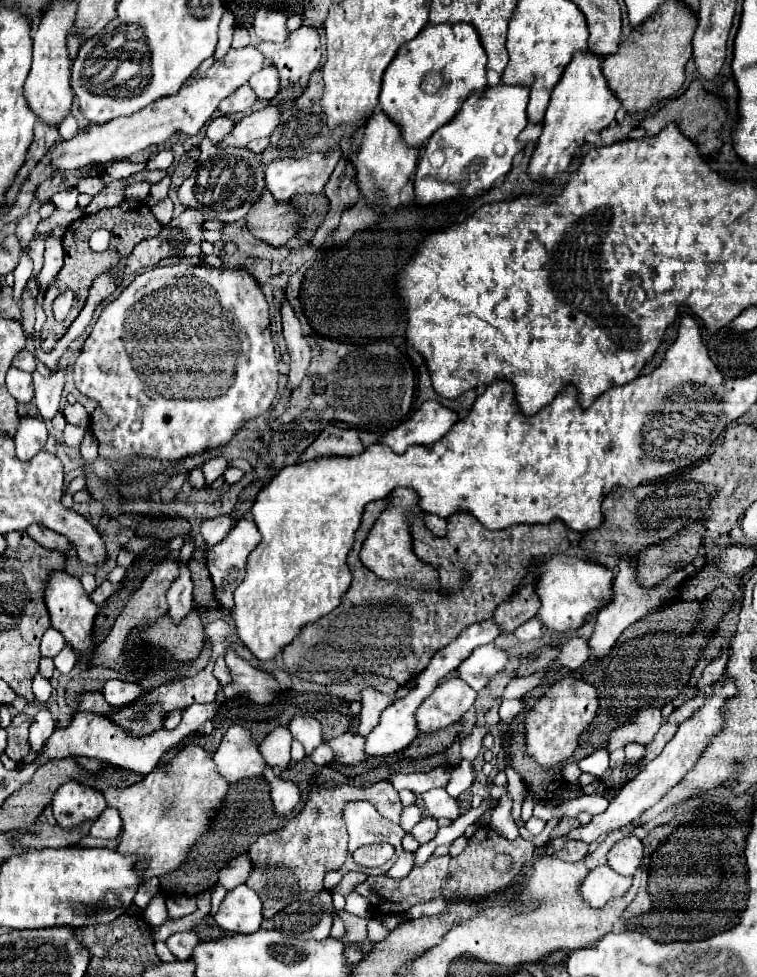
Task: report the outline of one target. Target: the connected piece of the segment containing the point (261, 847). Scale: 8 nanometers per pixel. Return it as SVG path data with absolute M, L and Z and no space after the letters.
M380 780L374 788L362 786L340 786L340 788L314 788L310 802L304 810L292 818L284 828L258 836L258 840L248 848L252 860L252 874L246 880L246 886L252 888L262 904L264 918L272 918L276 912L294 902L302 890L324 890L322 878L324 872L336 870L344 864L348 852L348 834L342 824L342 804L350 800L368 800L376 810L392 822L398 822L402 812L402 802L398 792L388 780Z

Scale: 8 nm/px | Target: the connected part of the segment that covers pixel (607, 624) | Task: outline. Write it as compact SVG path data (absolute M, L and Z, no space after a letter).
M620 556L619 558L619 572L614 578L614 596L612 600L598 612L598 622L596 622L596 628L594 628L594 636L590 638L590 660L600 660L608 654L608 650L612 648L614 640L622 634L624 628L628 628L630 624L634 624L636 620L640 620L642 616L646 616L648 612L652 612L654 608L658 608L664 600L664 596L676 586L680 584L684 578L686 578L686 570L676 570L670 574L670 578L664 578L662 582L654 584L654 586L642 586L640 580L638 580L638 568L630 562L630 558L626 556Z

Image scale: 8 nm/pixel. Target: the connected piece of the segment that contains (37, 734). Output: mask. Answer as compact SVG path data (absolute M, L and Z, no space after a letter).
M40 706L32 726L30 726L30 744L32 744L32 750L38 754L44 740L54 732L54 720L52 720L52 714L48 710L48 706Z

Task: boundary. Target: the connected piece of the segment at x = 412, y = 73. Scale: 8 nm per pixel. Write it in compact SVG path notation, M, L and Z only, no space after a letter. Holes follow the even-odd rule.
M440 24L440 26L424 26L422 32L410 40L406 46L402 46L398 50L398 56L390 62L390 68L386 68L384 72L384 80L382 80L382 90L380 90L380 108L382 112L400 128L402 138L408 146L412 148L422 148L430 136L442 128L444 124L448 124L462 108L462 102L472 96L472 94L484 94L488 88L486 82L486 52L480 44L480 36L474 30L474 26L470 24ZM430 72L438 72L442 76L442 86L436 92L426 92L422 88L424 78Z

